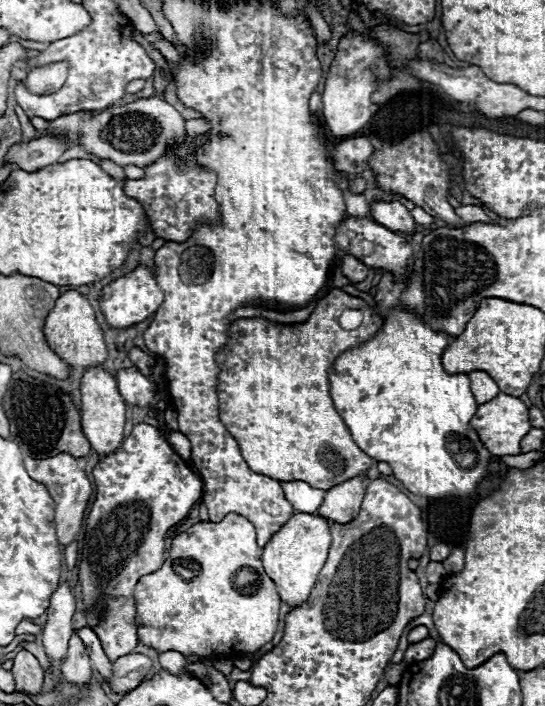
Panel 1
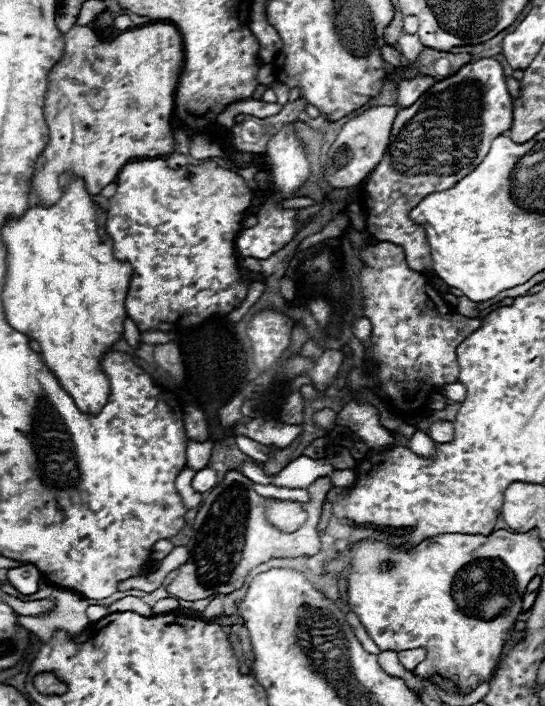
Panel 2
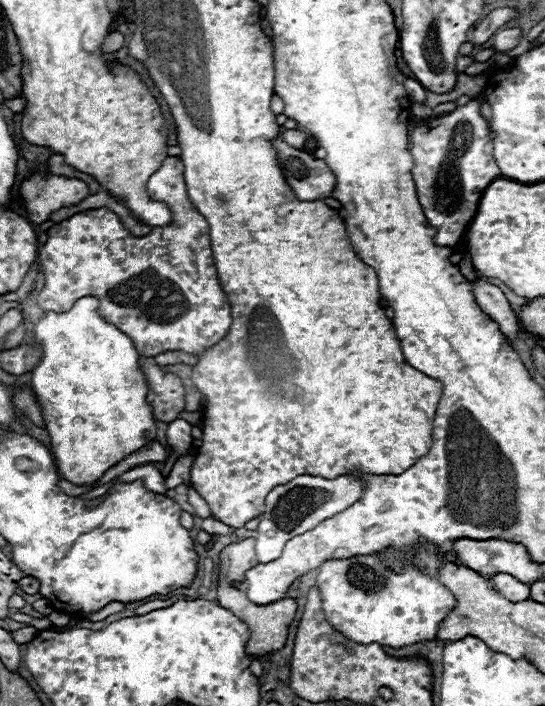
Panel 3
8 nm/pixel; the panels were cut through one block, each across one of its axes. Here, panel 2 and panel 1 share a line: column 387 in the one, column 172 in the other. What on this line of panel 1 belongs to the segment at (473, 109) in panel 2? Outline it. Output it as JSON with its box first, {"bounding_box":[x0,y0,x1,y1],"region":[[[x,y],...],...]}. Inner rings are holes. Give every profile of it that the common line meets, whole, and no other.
{"bounding_box":[124,138,218,242],"region":[[[186,138],[180,148],[168,152],[168,156],[162,156],[156,164],[150,164],[144,170],[146,178],[124,182],[124,194],[144,206],[150,226],[158,238],[164,238],[166,242],[184,242],[196,224],[218,220],[218,202],[214,200],[216,174],[198,166],[194,138]]]}

